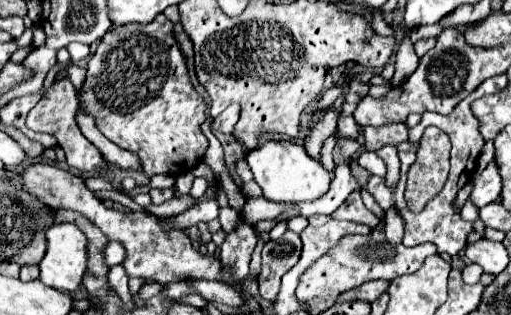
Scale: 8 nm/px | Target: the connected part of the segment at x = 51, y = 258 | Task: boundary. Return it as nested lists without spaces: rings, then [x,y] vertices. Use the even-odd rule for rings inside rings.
[[[57,223],[47,231],[47,243],[49,243],[47,253],[43,261],[39,263],[41,267],[39,281],[63,293],[77,291],[87,273],[87,237],[85,233],[75,223]]]

